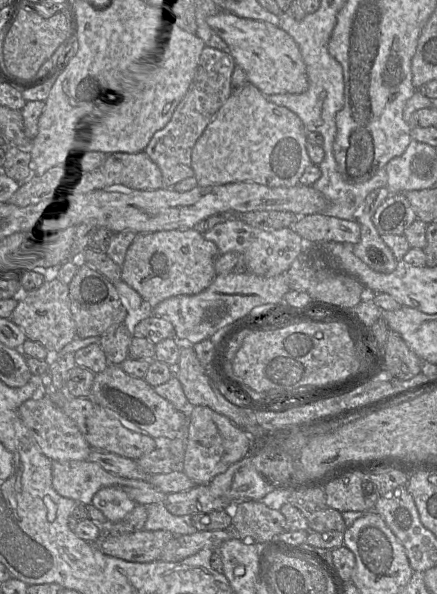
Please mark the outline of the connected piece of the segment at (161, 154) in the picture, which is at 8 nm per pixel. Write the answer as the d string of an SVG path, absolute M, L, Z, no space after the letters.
M206 46L201 53L193 81L170 121L151 138L145 153L160 168L164 188L194 177L191 156L193 148L206 127L232 95L232 75L236 62L229 52Z

